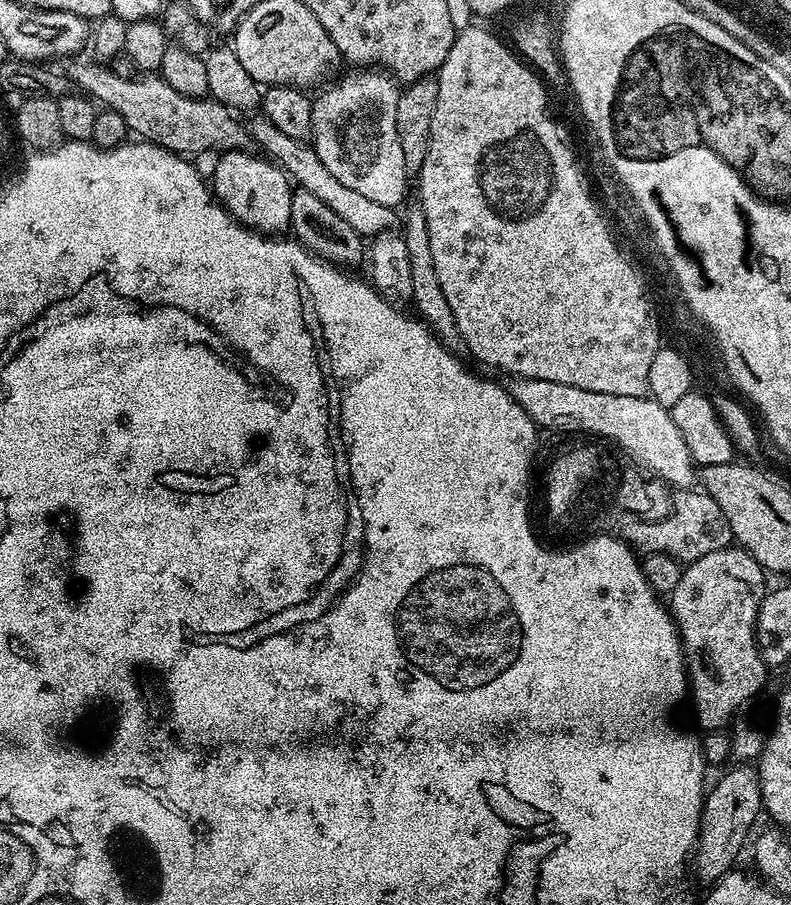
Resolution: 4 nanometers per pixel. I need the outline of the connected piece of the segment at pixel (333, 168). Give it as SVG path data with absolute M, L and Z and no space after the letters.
M352 70L349 76L341 78L337 84L332 84L329 88L321 87L320 93L315 93L312 102L312 134L310 143L316 149L316 157L322 162L322 166L326 166L326 170L330 170L330 174L334 174L334 178L338 178L338 182L342 182L342 186L346 186L346 190L354 190L357 194L364 195L365 198L374 198L374 202L382 202L382 206L387 208L399 209L400 203L404 200L404 194L410 180L410 173L406 170L404 159L402 158L402 145L398 143L398 126L394 122L394 110L396 109L396 98L398 95L397 83L393 77L384 70Z

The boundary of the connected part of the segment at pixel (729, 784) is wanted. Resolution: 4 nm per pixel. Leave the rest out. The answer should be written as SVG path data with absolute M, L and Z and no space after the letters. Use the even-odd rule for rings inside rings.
M740 764L726 773L716 785L711 785L704 801L704 819L700 825L698 851L694 856L694 872L707 882L715 882L733 871L736 855L753 835L752 827L762 816L762 785L755 767ZM700 852L700 853L699 853ZM696 860L696 864L695 864Z

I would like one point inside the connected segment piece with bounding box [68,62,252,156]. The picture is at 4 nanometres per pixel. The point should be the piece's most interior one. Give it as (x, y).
(151, 108)

